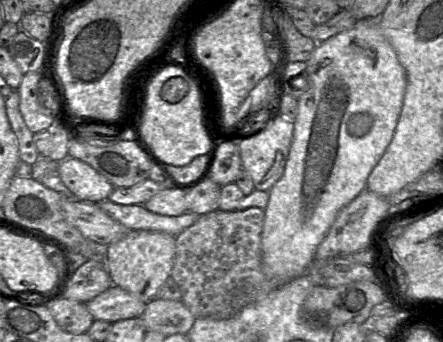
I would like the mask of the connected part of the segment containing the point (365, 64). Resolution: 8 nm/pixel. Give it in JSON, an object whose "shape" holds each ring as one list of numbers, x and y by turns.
{"shape":[[379,18,359,20,351,29,341,32,322,43,318,43,306,64,308,89,298,98,298,111,294,120,294,131,289,155,283,175,268,191,269,201,264,209,265,217,261,233,263,271,272,280,279,282,279,286,299,277,307,270,315,258,318,245,326,236,339,211,366,188,367,178,371,170,378,163,393,138,402,110,407,85,405,70,380,28]]}

